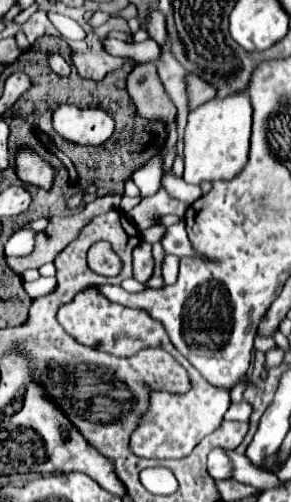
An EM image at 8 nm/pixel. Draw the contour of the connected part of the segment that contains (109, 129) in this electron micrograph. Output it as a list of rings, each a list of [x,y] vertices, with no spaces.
[[[59,104],[53,112],[53,128],[65,140],[79,146],[99,146],[113,134],[113,118],[101,108],[77,108]]]

